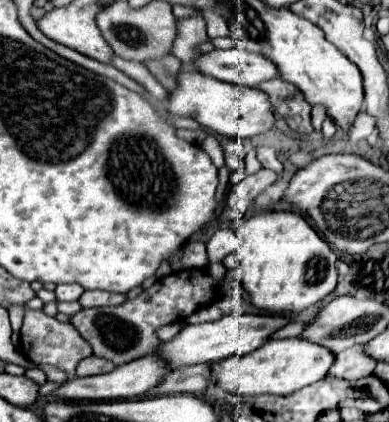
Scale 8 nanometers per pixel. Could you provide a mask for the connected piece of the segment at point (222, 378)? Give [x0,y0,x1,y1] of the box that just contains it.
[212,338,336,396]

